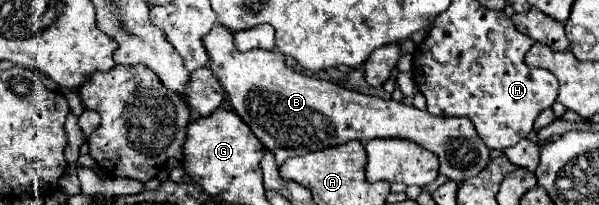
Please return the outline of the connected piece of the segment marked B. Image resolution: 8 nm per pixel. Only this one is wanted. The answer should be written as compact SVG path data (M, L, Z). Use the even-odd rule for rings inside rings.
M214 24L210 34L204 36L204 46L232 108L250 126L256 138L274 152L278 166L292 156L304 156L350 140L368 142L374 138L402 138L434 152L440 158L440 174L454 182L476 176L490 160L490 150L468 118L436 118L426 110L402 102L340 88L332 82L288 68L284 56L278 52L256 48L240 54L234 48L232 34L220 24Z

